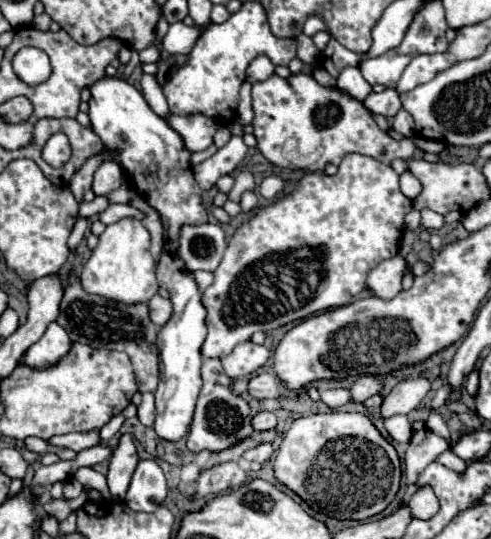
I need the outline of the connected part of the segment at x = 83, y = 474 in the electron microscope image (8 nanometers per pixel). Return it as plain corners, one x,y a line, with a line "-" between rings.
81,467
81,469
75,471
75,479
77,479
79,483
83,483
85,487
91,487
91,489
101,491
103,497
109,499
109,491
107,491
107,479
105,479
105,475
93,471
91,467

